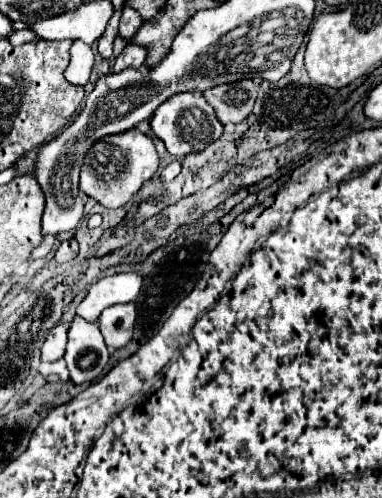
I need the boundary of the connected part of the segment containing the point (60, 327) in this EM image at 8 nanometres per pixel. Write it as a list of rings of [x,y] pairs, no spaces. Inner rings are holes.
[[[57,324],[49,332],[49,336],[41,348],[41,360],[43,362],[55,362],[63,356],[65,346],[67,346],[67,328],[69,328],[67,324]]]

